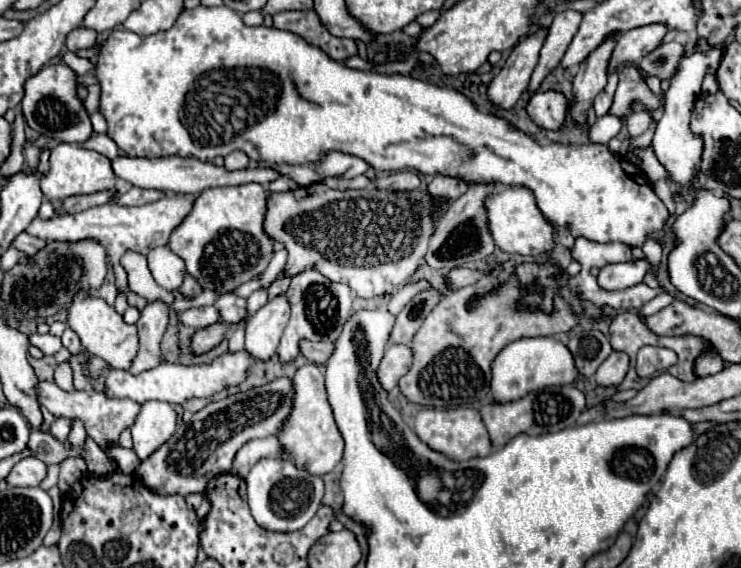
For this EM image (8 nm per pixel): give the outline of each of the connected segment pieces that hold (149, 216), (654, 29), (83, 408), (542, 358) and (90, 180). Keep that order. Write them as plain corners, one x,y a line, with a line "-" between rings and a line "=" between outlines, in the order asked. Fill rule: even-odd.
174,195
174,197
164,197
158,199
154,203
142,205
142,207
122,207
116,203
106,203
102,207
92,207
88,211
82,213
74,213
74,215
54,215
48,221
42,219
34,219
26,233
46,239
46,241
68,241
68,243
76,243
82,239
94,239
96,243
102,243
102,247
106,247
106,255
112,261
113,271
118,275
118,287
124,289
128,286
127,275
121,265
118,265
120,257
130,249
142,255
148,255
150,249
166,245
170,239
170,233
184,221
184,217
190,213
194,203
194,195
=
650,23
646,27
636,27
622,33
610,57
610,71
626,63
640,63
650,51
654,51
662,43
666,33
668,27
664,23
=
48,381
38,383
38,401
42,403
42,407
46,407
56,417
80,419
86,427
88,437
92,437
102,449
106,449
106,445
114,443
114,439
118,439
118,435
134,423
134,419
138,415
138,407
140,407
140,403
134,403
132,399
110,399
104,391
66,393
58,385
48,383
=
530,337
508,343
492,363
490,391
498,403
510,403
528,395
530,391
550,387
550,385
570,385
578,379
574,359
568,347
554,337
=
58,143
50,153
50,167
48,167
46,175
42,175
40,189
52,203
56,203
56,201
62,201
62,199
72,197
72,195
98,193
98,191
114,189
116,181
118,181
118,177
114,175
108,157
104,157
96,151
88,151
80,145

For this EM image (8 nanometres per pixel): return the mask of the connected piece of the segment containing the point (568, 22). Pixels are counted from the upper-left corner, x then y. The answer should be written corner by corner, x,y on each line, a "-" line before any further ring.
566,9
562,13
558,13
550,25
550,33
546,37
546,43
540,51
540,61
532,73
532,79
530,79
530,85
528,89
536,91
542,83
542,79
554,69
558,67
562,55
566,53
574,33
578,31
578,25
582,21
582,13
580,11
574,11
574,9

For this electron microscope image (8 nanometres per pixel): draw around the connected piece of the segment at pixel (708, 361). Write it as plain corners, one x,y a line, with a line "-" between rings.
710,347
710,351
706,351
706,355
698,355
698,363
694,363
694,373
698,377
714,375
722,369
724,369
724,361
718,355
718,351
714,351
714,347

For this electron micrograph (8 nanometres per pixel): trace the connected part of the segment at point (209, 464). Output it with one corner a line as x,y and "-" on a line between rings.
276,379
246,393
228,395
222,401
208,403
202,411
192,415
188,429
186,425
178,427
168,443
140,463
138,479
158,495
204,493
206,481
230,471
234,455
246,441
276,435
280,431
282,421
292,409
292,397
292,381

